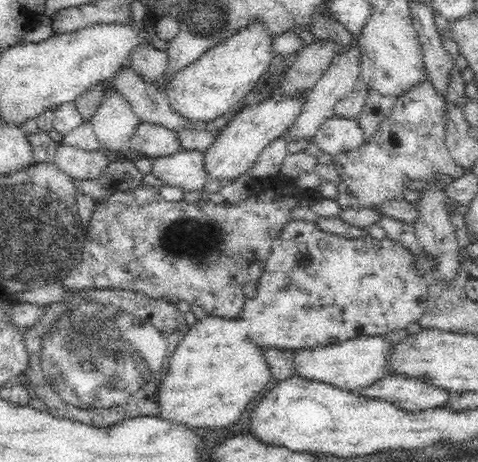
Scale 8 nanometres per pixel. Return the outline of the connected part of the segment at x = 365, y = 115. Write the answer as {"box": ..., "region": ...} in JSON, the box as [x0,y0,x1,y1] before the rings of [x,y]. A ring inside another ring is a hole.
{"box":[357,86,397,140],"region":[[[363,86],[365,93],[364,103],[357,115],[360,126],[364,128],[364,137],[367,140],[377,130],[378,124],[389,116],[397,96],[383,94],[374,88]]]}

